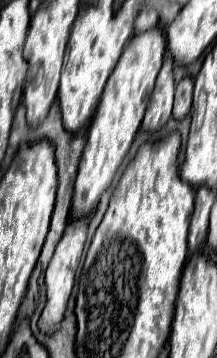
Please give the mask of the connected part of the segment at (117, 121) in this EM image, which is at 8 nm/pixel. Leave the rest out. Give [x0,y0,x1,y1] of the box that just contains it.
[71,26,167,218]

